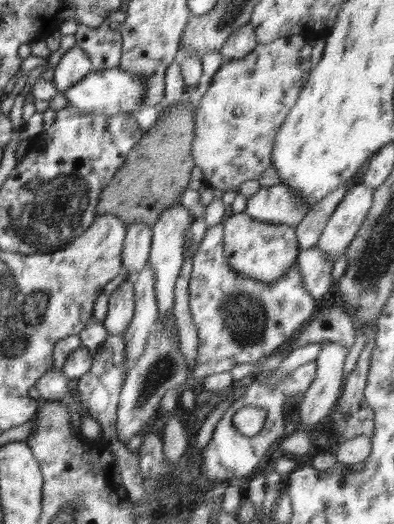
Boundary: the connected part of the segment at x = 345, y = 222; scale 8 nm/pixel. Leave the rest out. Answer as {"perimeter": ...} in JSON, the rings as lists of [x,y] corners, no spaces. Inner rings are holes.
{"perimeter":[[[364,184],[357,185],[348,191],[329,217],[316,247],[327,253],[331,261],[335,262],[346,252],[359,232],[372,206],[373,195],[374,191]]]}

